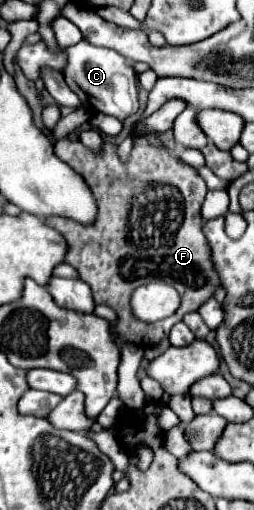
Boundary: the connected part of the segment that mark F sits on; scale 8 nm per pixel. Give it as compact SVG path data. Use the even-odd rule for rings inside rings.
M63 137L55 143L55 155L61 161L65 161L73 171L77 171L89 185L93 199L97 203L97 219L91 225L81 225L67 217L43 217L43 223L57 229L67 241L65 263L75 267L79 273L79 279L91 287L95 305L107 305L117 313L117 323L111 325L113 341L117 345L123 345L123 343L141 345L143 343L143 347L151 347L159 339L167 337L173 323L181 321L185 313L197 311L197 307L209 295L213 295L215 287L219 285L217 273L213 271L213 263L209 263L209 245L205 243L205 237L201 235L203 223L201 223L199 209L205 199L207 187L205 187L205 181L197 175L197 171L191 165L179 161L167 149L155 149L143 141L143 143L133 145L129 161L123 163L119 159L117 147L119 147L117 143L103 141L99 151L91 151L81 141L73 141L69 137ZM155 279L163 279L169 285L173 285L181 295L181 305L171 317L161 319L157 323L135 321L129 309L129 295L135 287L145 285Z

